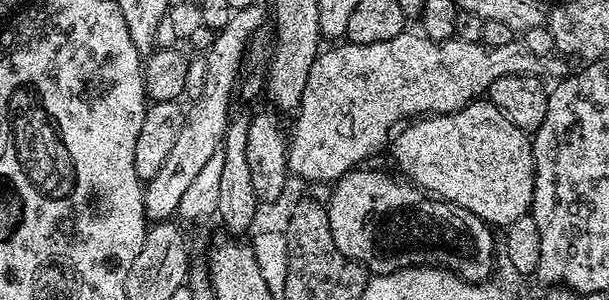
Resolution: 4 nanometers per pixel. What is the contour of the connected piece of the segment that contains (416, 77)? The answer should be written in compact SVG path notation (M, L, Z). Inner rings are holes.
M405 31L394 35L394 39L382 39L382 43L336 43L333 49L325 48L317 56L310 67L300 106L294 110L296 122L292 125L292 135L290 131L287 138L288 171L293 178L335 182L343 173L367 162L364 160L374 156L383 145L385 148L393 134L409 119L458 111L471 101L483 98L488 88L506 75L530 77L549 73L552 79L560 79L569 72L569 62L563 56L539 57L520 39L513 39L502 47L490 47L480 41L431 41L423 32L415 32Z

